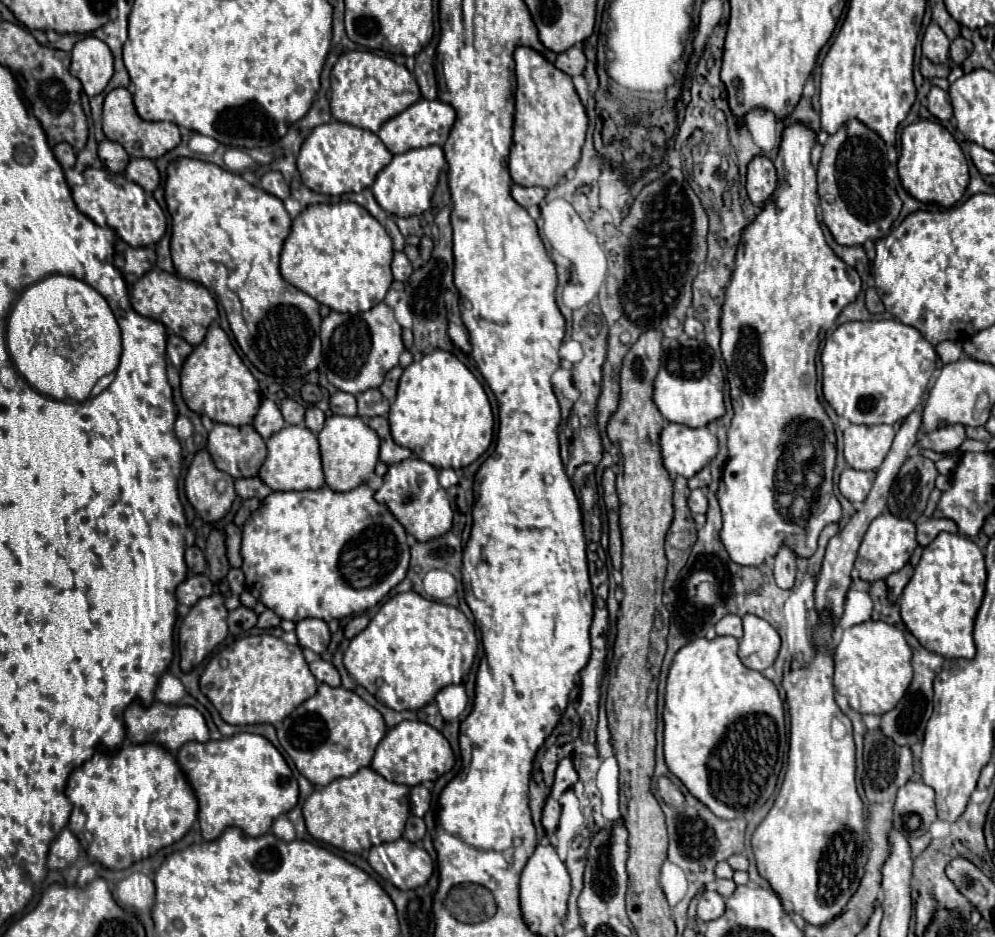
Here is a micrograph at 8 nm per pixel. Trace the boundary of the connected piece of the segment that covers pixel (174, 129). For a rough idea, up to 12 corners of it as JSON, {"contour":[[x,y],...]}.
{"contour":[[125,87],[103,103],[103,133],[131,157],[181,141],[175,123],[143,121]]}

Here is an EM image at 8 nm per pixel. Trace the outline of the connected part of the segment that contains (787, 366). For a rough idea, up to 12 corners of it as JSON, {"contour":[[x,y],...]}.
{"contour":[[783,129],[721,309],[739,565],[841,519],[821,333],[859,283],[825,243],[815,131]]}

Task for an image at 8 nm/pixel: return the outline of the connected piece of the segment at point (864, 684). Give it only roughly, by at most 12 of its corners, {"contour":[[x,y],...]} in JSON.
{"contour":[[885,621],[845,629],[835,689],[859,713],[905,695],[911,647]]}

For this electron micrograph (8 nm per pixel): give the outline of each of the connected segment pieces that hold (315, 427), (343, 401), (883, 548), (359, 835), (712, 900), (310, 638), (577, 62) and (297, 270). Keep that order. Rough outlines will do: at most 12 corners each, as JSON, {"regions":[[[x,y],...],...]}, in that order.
{"regions":[[[309,405],[303,421],[313,433],[325,423],[325,413]],[[335,391],[329,407],[335,415],[357,415],[351,393]],[[875,517],[857,551],[865,581],[899,571],[917,547],[915,523]],[[371,767],[303,805],[307,831],[349,853],[395,841],[409,787]],[[705,891],[697,903],[697,917],[713,921],[725,913],[725,899]],[[303,619],[295,631],[299,645],[321,655],[331,639],[327,623]],[[571,47],[559,53],[555,67],[571,77],[585,71],[583,51]],[[353,201],[305,207],[281,275],[369,311],[393,283],[385,227]]]}

